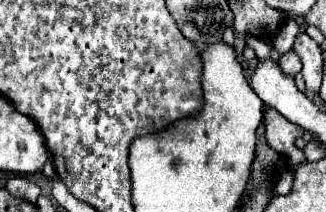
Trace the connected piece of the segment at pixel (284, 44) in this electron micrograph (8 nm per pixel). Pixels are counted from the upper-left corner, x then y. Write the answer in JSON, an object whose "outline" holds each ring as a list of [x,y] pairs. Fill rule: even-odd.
{"outline":[[[289,19],[289,21],[281,27],[281,31],[277,33],[277,37],[275,37],[275,41],[273,41],[275,51],[277,51],[279,55],[283,55],[283,53],[291,51],[291,47],[293,47],[293,41],[295,41],[297,33],[299,33],[299,25],[297,25],[293,19]]]}

